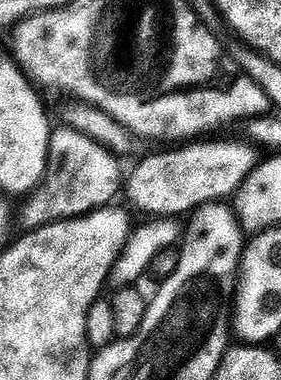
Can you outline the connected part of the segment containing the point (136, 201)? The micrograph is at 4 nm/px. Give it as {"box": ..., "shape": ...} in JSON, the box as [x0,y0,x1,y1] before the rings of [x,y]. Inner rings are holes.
{"box":[126,139,262,217],"shape":[[[208,139],[205,141],[194,141],[191,143],[183,144],[182,149],[176,149],[174,151],[170,151],[168,153],[160,153],[158,155],[152,155],[146,158],[132,173],[131,177],[129,177],[126,181],[126,193],[128,189],[128,197],[132,201],[133,205],[148,213],[147,215],[151,215],[154,217],[180,217],[180,214],[184,213],[184,215],[197,210],[205,203],[211,202],[219,202],[229,198],[230,194],[233,196],[236,192],[239,192],[244,184],[245,180],[251,175],[253,170],[257,168],[257,166],[262,161],[262,155],[260,155],[259,151],[252,145],[248,145],[246,143],[234,143],[232,141],[212,141],[213,139]]]}

